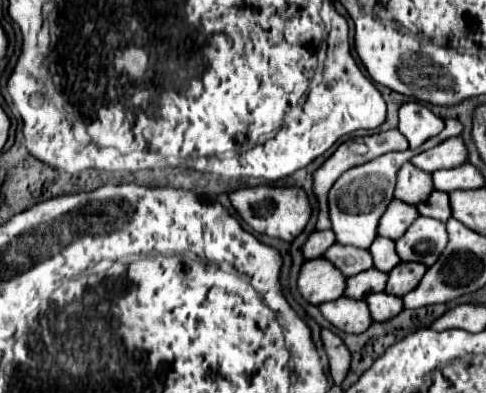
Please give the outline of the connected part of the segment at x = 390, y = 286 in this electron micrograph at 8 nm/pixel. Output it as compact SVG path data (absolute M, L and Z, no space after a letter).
M399 262L387 276L387 288L385 292L387 294L393 294L393 296L403 296L407 292L411 292L417 284L419 284L419 278L423 278L427 266L423 268L421 262Z

